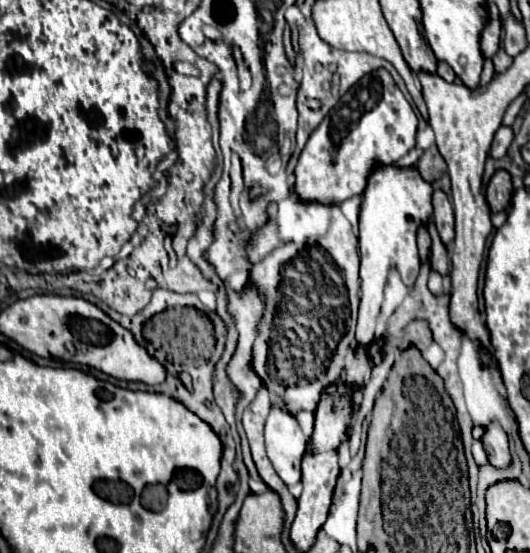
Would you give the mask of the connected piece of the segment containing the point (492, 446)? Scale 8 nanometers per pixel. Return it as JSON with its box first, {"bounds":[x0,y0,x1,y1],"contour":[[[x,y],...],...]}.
{"bounds":[481,421,511,469],"contour":[[[493,421],[489,425],[489,429],[485,431],[483,439],[481,439],[487,455],[489,455],[489,463],[497,469],[507,469],[511,465],[511,453],[509,453],[509,439],[507,433],[501,429],[501,425],[497,421]]]}

